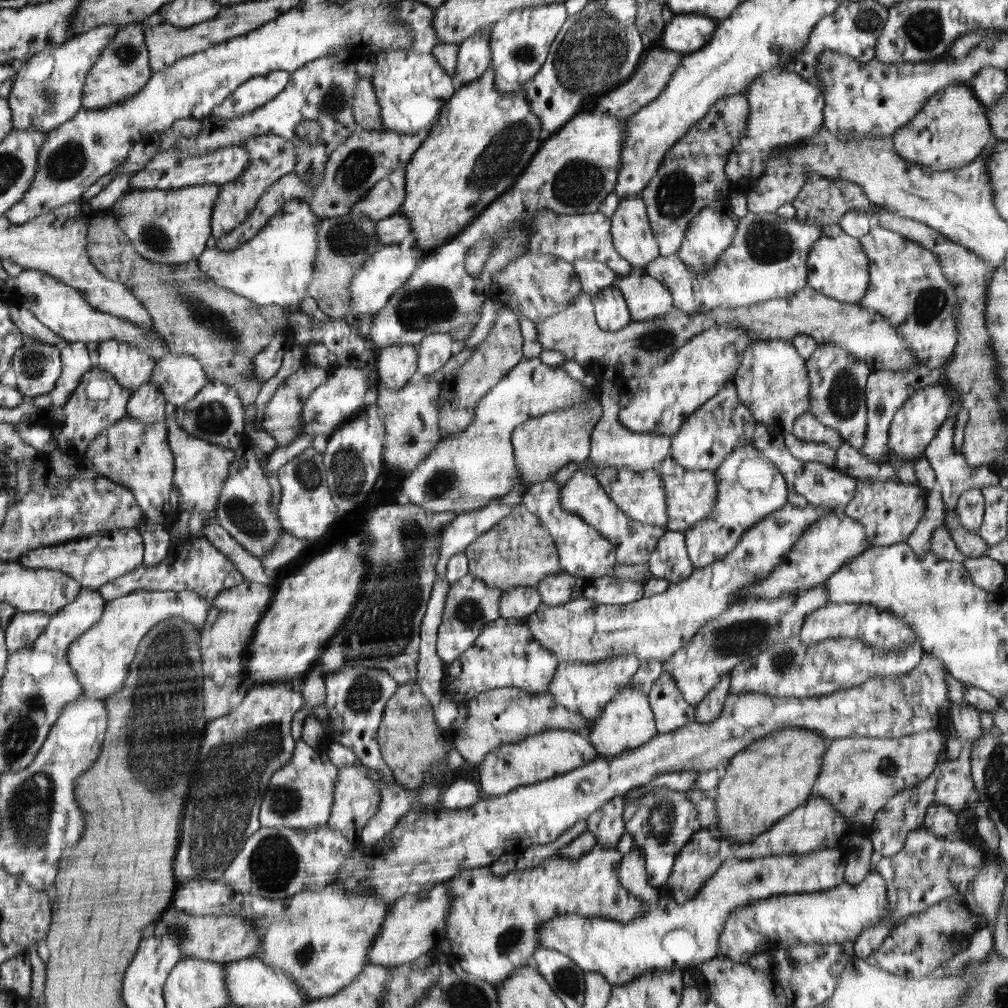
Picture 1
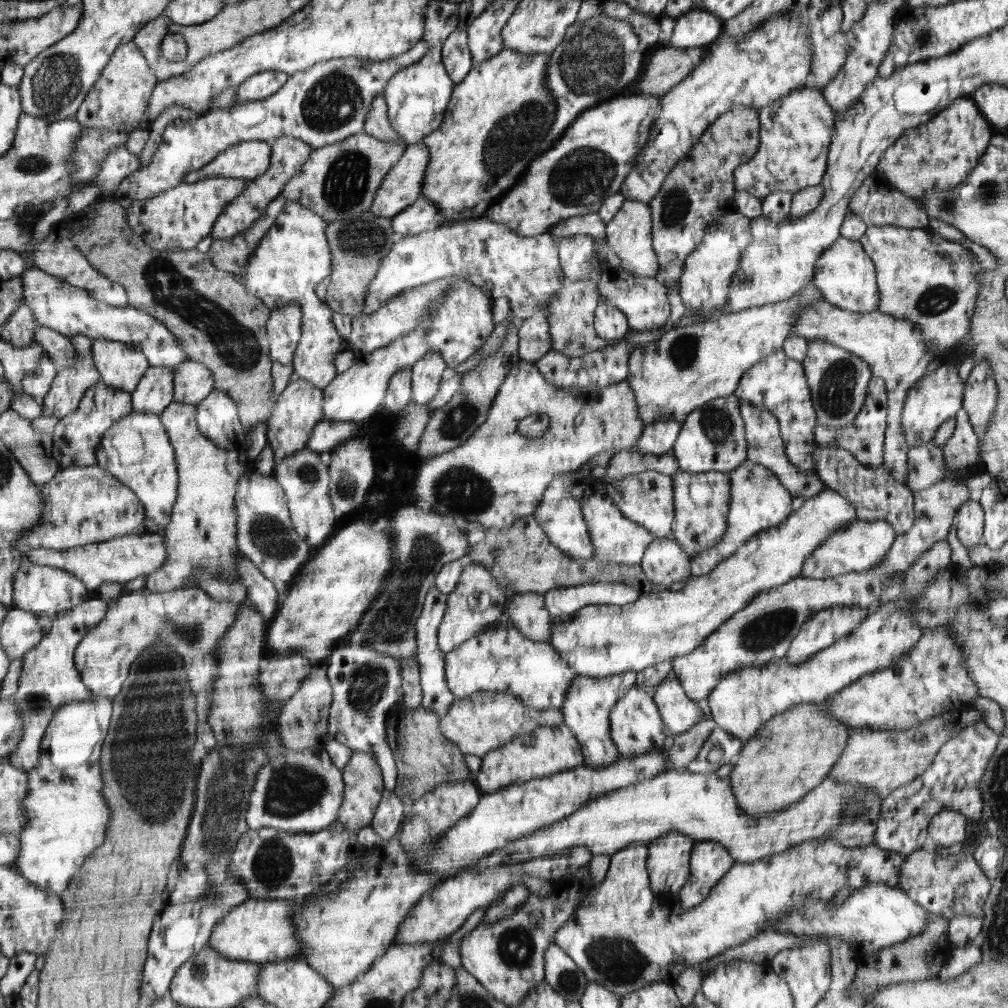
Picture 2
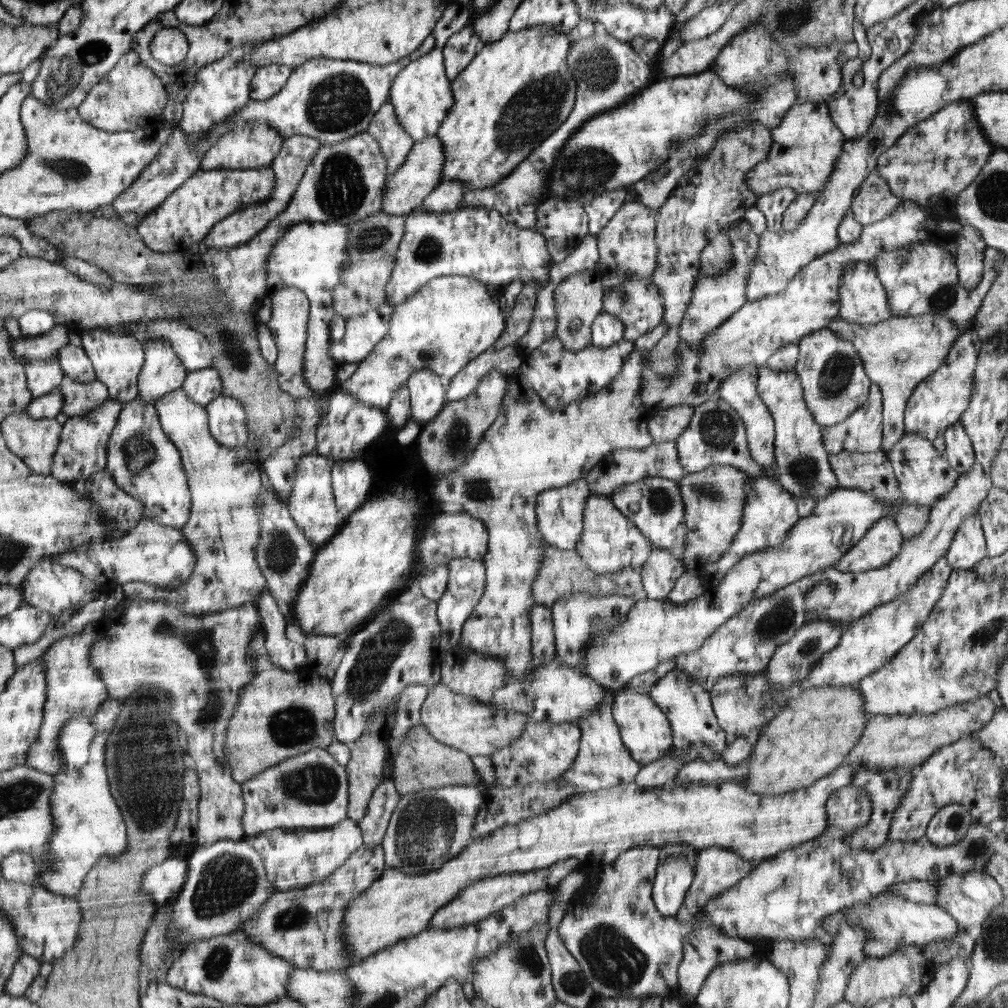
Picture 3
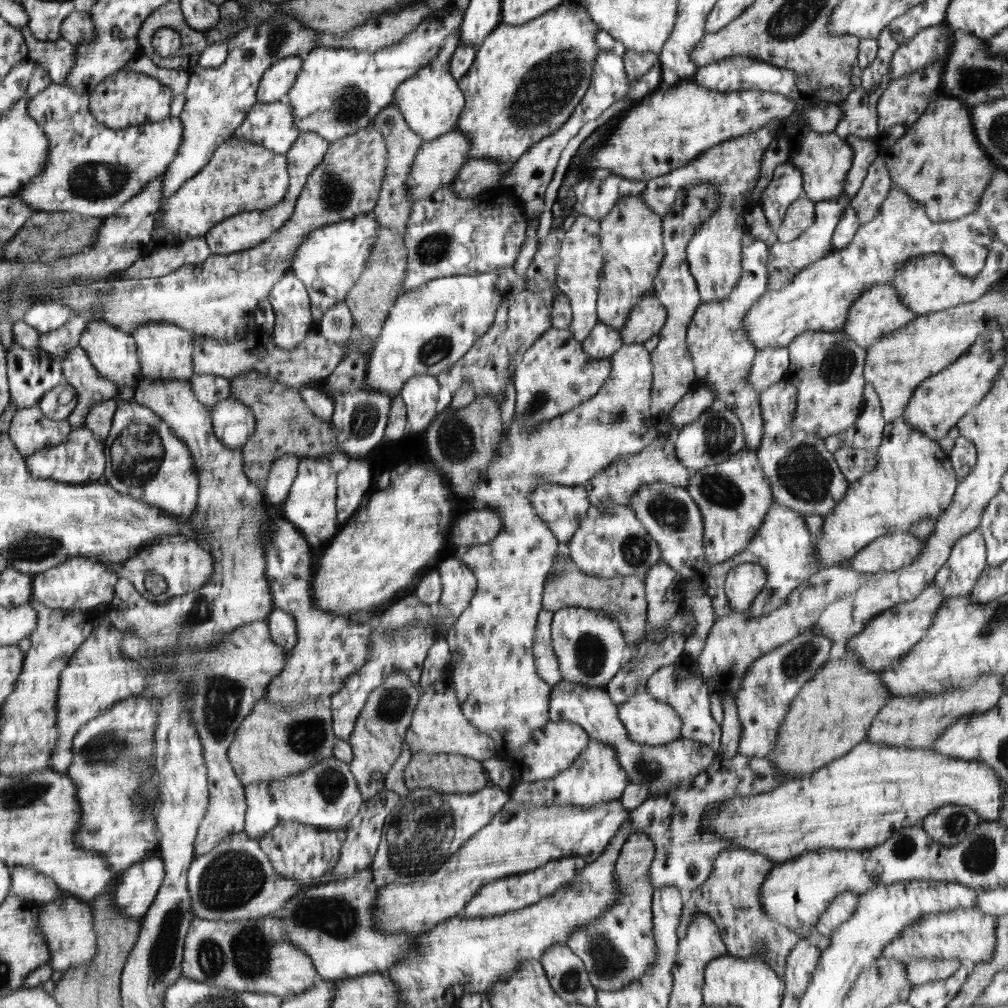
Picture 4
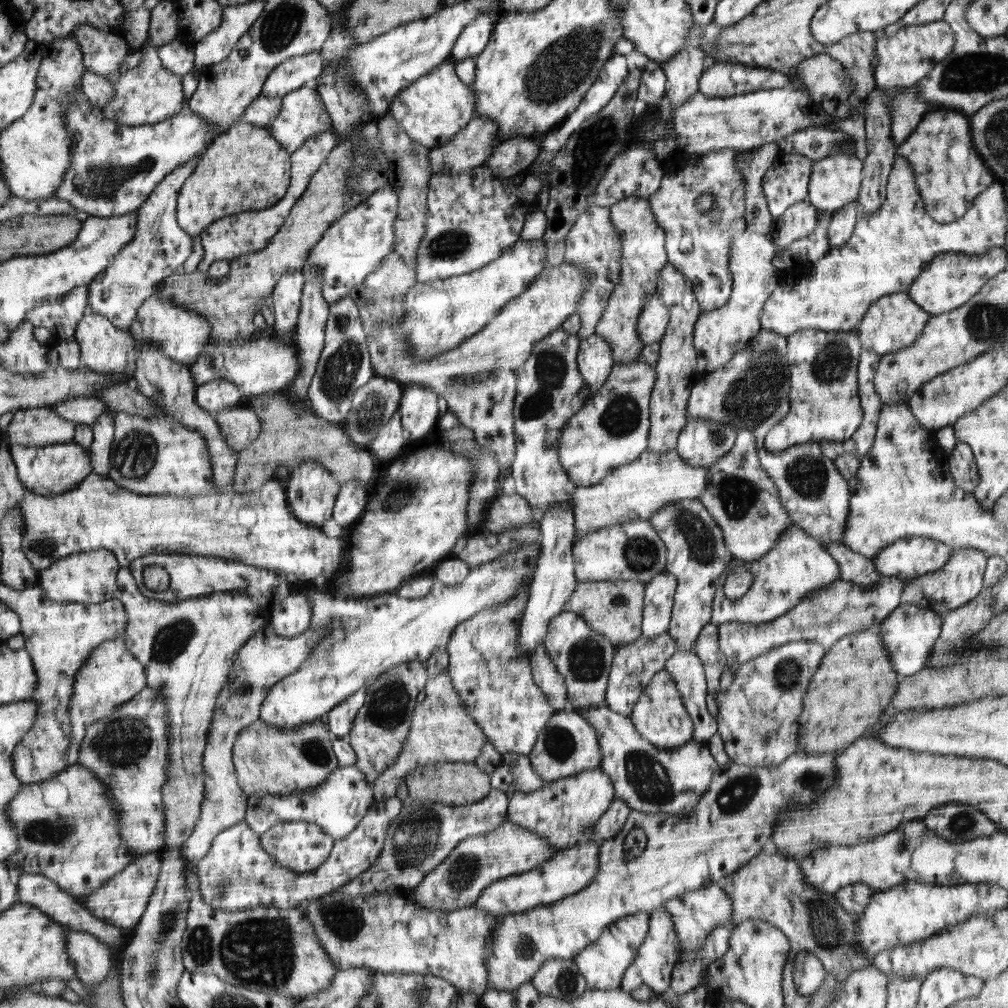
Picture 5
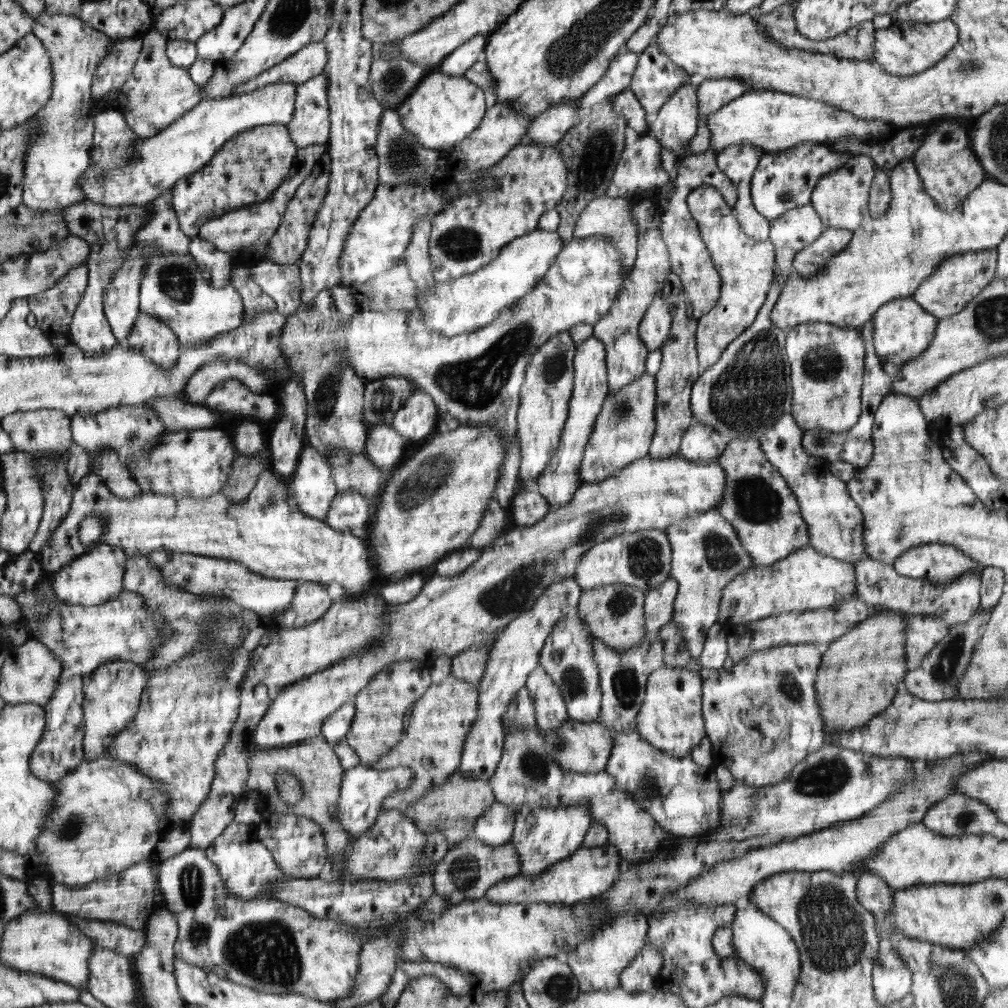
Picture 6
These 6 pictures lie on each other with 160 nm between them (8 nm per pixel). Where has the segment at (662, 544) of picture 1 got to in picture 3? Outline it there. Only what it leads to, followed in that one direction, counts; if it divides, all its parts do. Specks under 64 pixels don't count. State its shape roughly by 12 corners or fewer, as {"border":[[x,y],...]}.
{"border":[[653,547],[638,571],[646,598],[664,600],[685,568]]}

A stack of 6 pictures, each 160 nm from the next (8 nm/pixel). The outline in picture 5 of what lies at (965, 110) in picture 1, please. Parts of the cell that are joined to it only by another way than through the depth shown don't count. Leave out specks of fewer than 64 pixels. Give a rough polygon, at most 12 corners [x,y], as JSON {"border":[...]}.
{"border":[[927,110],[895,155],[925,213],[961,218],[996,182],[969,117]]}

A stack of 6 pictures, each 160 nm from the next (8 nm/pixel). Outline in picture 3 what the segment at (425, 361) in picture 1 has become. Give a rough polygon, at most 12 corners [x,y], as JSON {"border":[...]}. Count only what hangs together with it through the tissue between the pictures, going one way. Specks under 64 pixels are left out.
{"border":[[425,368],[404,382],[419,426],[443,407],[441,381]]}

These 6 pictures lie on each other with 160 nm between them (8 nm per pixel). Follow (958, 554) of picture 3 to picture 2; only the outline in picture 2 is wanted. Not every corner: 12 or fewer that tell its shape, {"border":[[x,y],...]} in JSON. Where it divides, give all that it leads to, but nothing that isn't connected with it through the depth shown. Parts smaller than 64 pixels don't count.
{"border":[[977,498],[954,516],[962,548],[980,548],[984,512]]}

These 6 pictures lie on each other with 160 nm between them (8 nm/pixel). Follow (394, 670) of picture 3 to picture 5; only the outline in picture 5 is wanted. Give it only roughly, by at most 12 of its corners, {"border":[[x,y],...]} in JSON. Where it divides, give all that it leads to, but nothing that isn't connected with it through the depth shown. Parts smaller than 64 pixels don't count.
{"border":[[366,687],[324,716],[331,738],[348,735]]}

